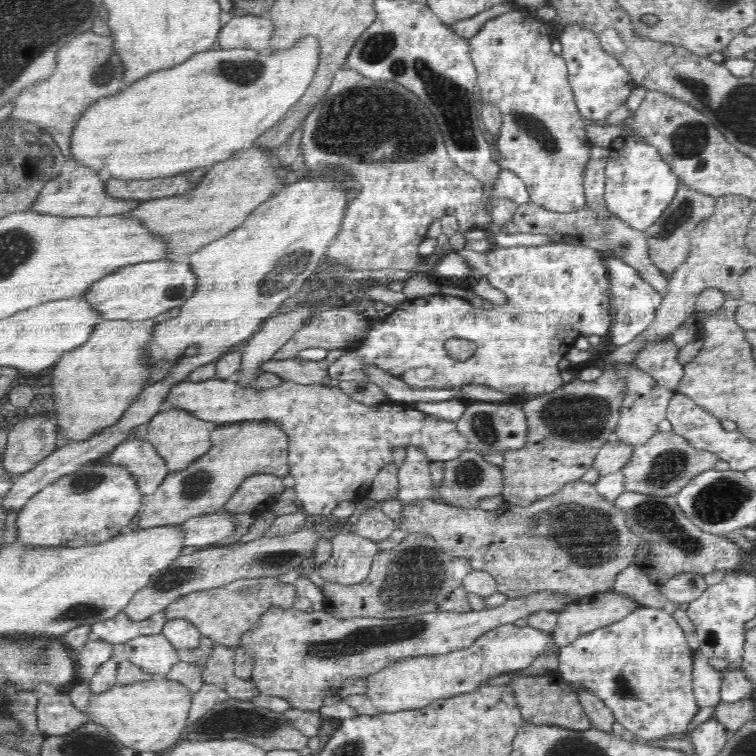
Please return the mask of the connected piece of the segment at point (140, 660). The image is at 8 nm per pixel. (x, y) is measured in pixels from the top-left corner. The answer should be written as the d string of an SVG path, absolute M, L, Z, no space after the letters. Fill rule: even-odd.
M162 634L139 636L125 643L126 659L155 677L164 676L178 661L178 650Z

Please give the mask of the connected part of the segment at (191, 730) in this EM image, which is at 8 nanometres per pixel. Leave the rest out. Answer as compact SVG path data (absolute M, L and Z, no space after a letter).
M228 699L214 705L196 723L190 724L182 732L182 740L212 740L214 739L240 739L256 744L262 750L274 749L300 750L308 746L308 737L300 733L292 722L287 722L284 713L272 712L270 709L262 708L252 701L240 699Z

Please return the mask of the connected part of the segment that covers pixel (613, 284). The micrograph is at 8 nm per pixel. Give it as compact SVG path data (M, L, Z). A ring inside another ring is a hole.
M614 253L602 257L608 271L610 302L614 313L609 334L612 344L617 347L624 346L632 342L651 325L663 295L656 292L650 284L640 277L636 269L618 259Z

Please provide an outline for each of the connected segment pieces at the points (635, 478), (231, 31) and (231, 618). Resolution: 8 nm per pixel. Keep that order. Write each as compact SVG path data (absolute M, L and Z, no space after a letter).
M673 430L658 431L643 446L634 449L630 460L622 466L624 490L652 497L675 496L698 474L714 469L718 461L720 459L716 454L694 449L688 440L675 434Z
M236 13L231 19L225 20L217 38L217 47L224 50L252 48L265 51L273 33L273 23L268 16Z
M278 577L239 579L224 587L210 588L186 594L171 602L164 610L167 620L183 618L190 621L203 636L211 638L214 643L236 648L240 637L254 626L265 610L270 607L289 609L296 600L295 584L282 584Z

